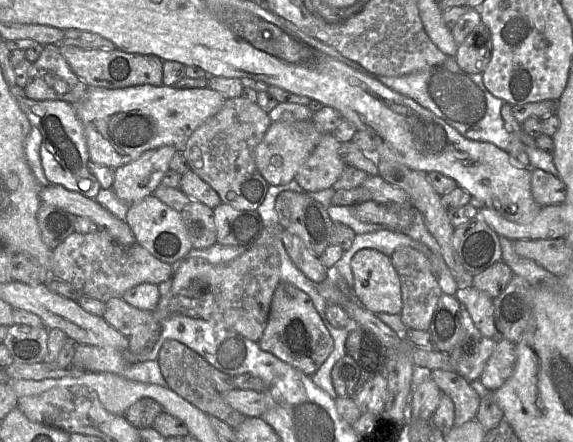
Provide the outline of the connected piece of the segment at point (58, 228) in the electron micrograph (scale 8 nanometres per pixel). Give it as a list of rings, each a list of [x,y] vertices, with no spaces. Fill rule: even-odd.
[[[41,204],[36,218],[43,243],[53,250],[74,232],[76,215],[56,206]]]

